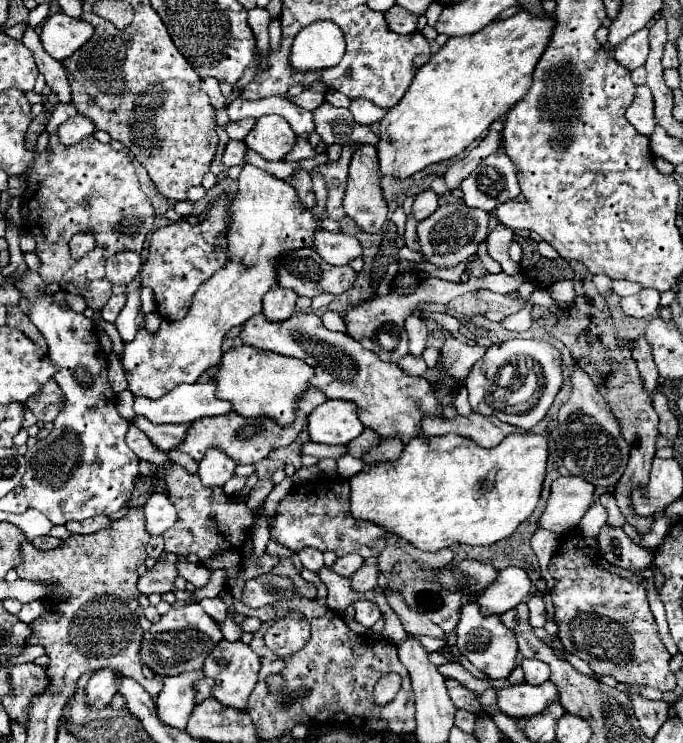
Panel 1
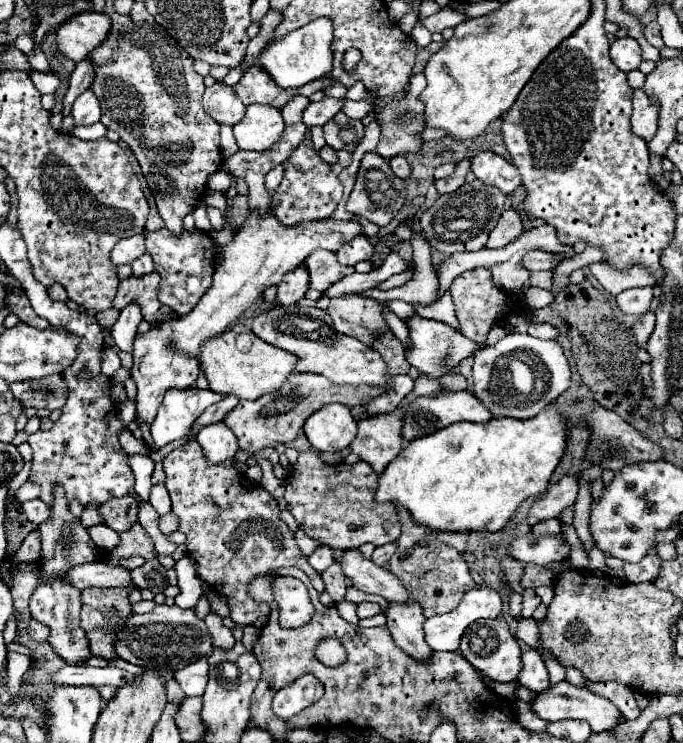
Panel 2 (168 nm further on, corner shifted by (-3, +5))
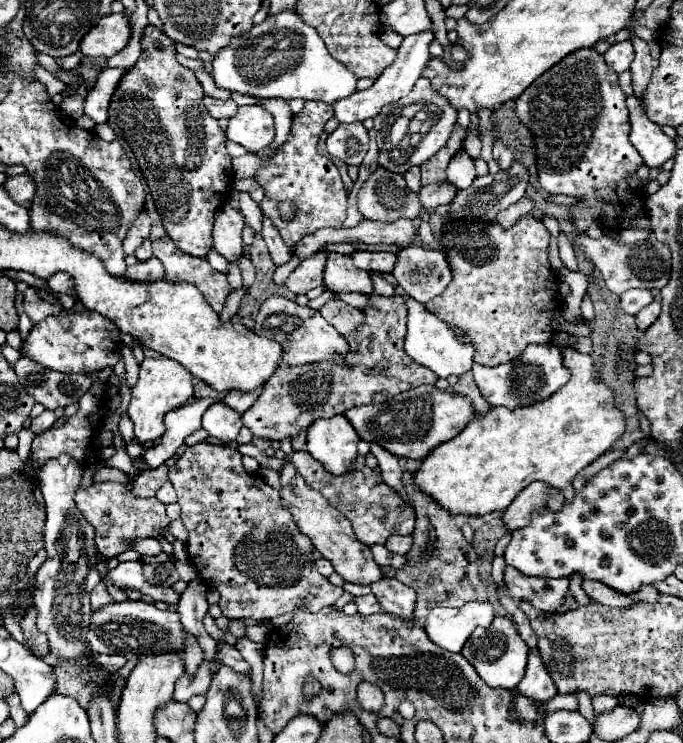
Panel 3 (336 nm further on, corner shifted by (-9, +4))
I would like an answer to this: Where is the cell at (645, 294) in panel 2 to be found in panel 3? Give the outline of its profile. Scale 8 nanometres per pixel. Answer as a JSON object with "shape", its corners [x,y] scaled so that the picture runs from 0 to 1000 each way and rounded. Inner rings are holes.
{"shape":[[[928,388],[928,390],[919,390],[908,398],[908,412],[917,423],[925,423],[931,425],[943,412],[949,412],[955,406],[955,393],[952,390],[937,390],[937,388]]]}

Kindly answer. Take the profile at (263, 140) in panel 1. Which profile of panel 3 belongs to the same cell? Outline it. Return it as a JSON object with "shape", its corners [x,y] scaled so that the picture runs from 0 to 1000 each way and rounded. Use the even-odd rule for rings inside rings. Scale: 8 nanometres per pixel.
{"shape":[[[351,143],[348,153],[334,162],[331,183],[363,205],[384,205],[398,194],[401,159],[384,143]]]}

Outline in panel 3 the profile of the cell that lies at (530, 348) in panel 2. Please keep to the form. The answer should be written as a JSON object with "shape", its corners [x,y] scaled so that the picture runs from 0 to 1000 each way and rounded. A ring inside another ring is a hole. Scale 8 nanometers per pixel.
{"shape":[[[808,460],[802,466],[770,466],[764,482],[753,482],[750,487],[732,490],[732,493],[703,493],[694,490],[691,495],[694,511],[706,528],[706,533],[714,538],[717,546],[741,546],[744,552],[761,549],[761,546],[779,546],[785,541],[794,541],[796,536],[805,536],[826,514],[832,514],[832,495],[826,493],[823,474]]]}

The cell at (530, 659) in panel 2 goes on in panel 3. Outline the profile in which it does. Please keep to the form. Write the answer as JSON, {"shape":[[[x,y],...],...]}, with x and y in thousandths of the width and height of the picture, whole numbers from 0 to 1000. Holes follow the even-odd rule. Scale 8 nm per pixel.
{"shape":[[[782,875],[773,880],[770,907],[758,921],[758,931],[785,945],[799,945],[814,934],[814,923],[808,923],[808,913],[802,913],[802,904],[796,902],[796,891],[791,891],[788,878]]]}

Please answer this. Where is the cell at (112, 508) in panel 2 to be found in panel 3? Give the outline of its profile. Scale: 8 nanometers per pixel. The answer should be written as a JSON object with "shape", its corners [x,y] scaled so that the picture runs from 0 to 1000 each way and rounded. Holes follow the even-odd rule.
{"shape":[[[231,627],[228,633],[217,633],[217,635],[205,635],[202,646],[193,651],[193,665],[202,670],[211,668],[225,668],[228,659],[246,646],[246,630],[243,627]]]}

